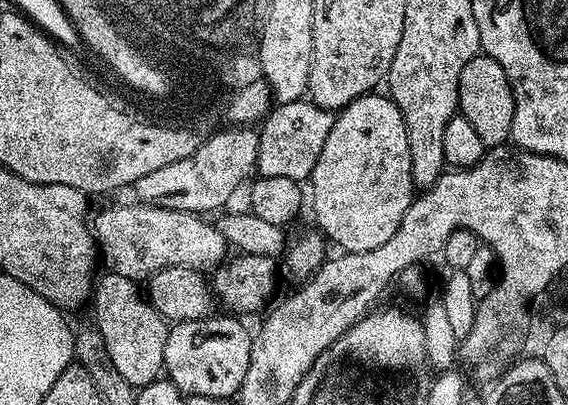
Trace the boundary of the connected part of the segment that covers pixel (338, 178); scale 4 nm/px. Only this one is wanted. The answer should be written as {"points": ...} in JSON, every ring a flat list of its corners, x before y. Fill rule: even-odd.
{"points":[[377,95,355,98,334,115,331,134,327,134,323,150,319,150,319,162,315,162,311,177,311,204,313,200,316,227,332,243,334,240,338,249,346,252,375,250,375,246,383,246,383,242,387,242,387,238,399,230,399,222,403,222,403,214,407,214,415,195,411,150,407,150,407,126,403,122,403,114,399,114,399,106,395,106,388,95]]}

